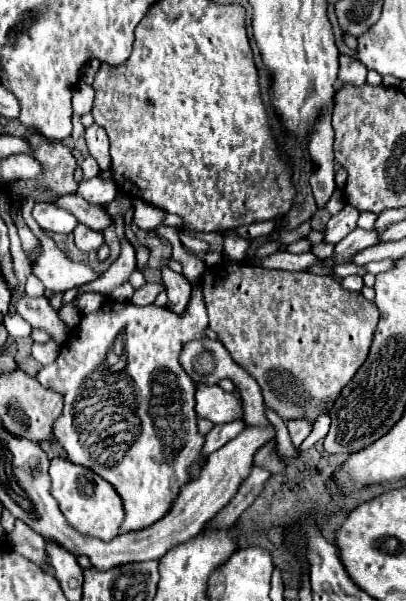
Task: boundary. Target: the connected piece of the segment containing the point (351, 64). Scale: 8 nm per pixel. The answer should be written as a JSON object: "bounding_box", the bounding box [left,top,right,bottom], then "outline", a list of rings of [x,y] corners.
{"bounding_box":[338,55,368,85],"outline":[[[340,55],[340,75],[338,79],[342,83],[352,83],[352,85],[362,85],[366,81],[368,69],[354,57],[350,55]]]}

